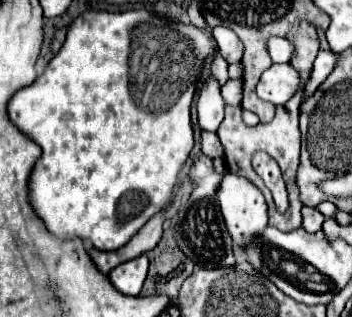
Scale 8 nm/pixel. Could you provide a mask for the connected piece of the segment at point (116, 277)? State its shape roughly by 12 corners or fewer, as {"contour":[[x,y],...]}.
{"contour":[[145,255],[117,265],[107,277],[123,295],[139,295],[147,275]]}

